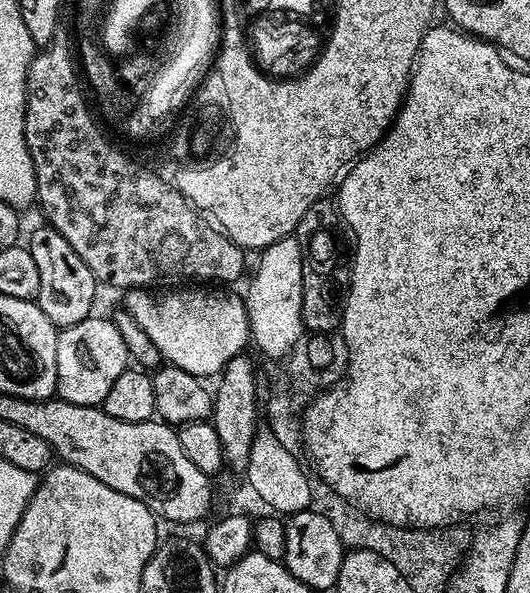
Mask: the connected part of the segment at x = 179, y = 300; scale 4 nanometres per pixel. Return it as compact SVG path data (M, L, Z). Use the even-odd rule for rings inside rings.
M190 287L154 295L148 289L129 289L124 294L123 308L136 319L146 335L157 347L159 356L167 364L180 367L197 377L217 376L228 362L239 356L250 343L252 330L245 298L241 294L204 291Z

